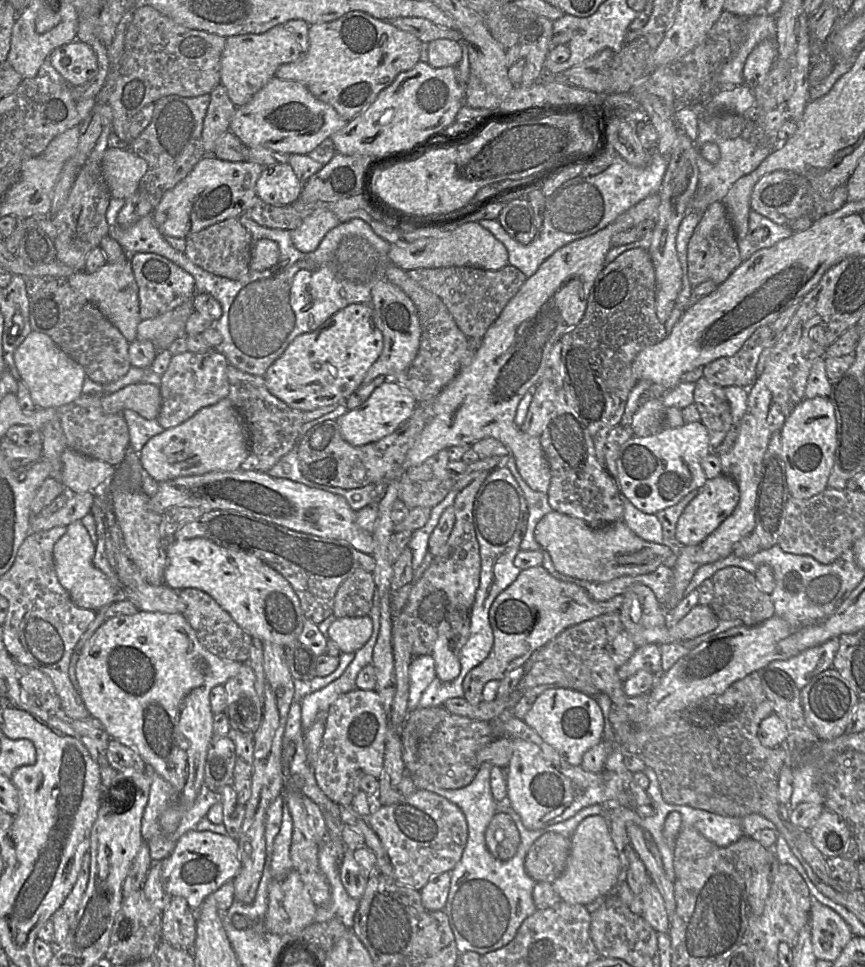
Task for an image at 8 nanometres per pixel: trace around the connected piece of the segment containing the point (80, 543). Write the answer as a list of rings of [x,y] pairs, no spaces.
[[[80,521],[66,527],[65,534],[58,539],[53,549],[55,571],[61,586],[68,592],[73,603],[79,608],[98,611],[119,599],[120,592],[93,563],[95,546],[87,529]]]

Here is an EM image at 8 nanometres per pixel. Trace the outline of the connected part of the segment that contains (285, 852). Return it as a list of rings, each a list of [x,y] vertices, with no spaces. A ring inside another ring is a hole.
[[[284,799],[281,826],[273,843],[273,853],[270,866],[272,879],[282,880],[291,870],[293,870],[293,864],[290,858],[292,831],[292,818]]]

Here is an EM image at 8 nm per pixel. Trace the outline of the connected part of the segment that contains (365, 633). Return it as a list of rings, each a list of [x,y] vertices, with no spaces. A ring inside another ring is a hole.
[[[369,615],[362,617],[342,617],[335,618],[327,630],[327,636],[334,641],[342,653],[356,652],[371,637],[373,622]]]

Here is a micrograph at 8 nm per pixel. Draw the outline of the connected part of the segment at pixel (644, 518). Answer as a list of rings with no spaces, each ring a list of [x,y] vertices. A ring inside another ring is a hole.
[[[621,492],[624,506],[623,521],[637,536],[645,541],[662,544],[662,525],[656,514],[646,514],[637,509]]]

